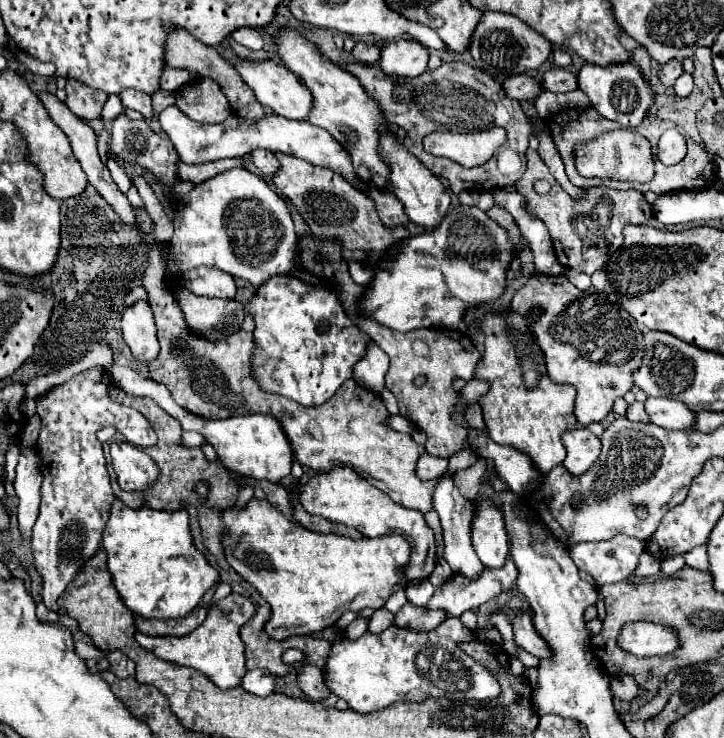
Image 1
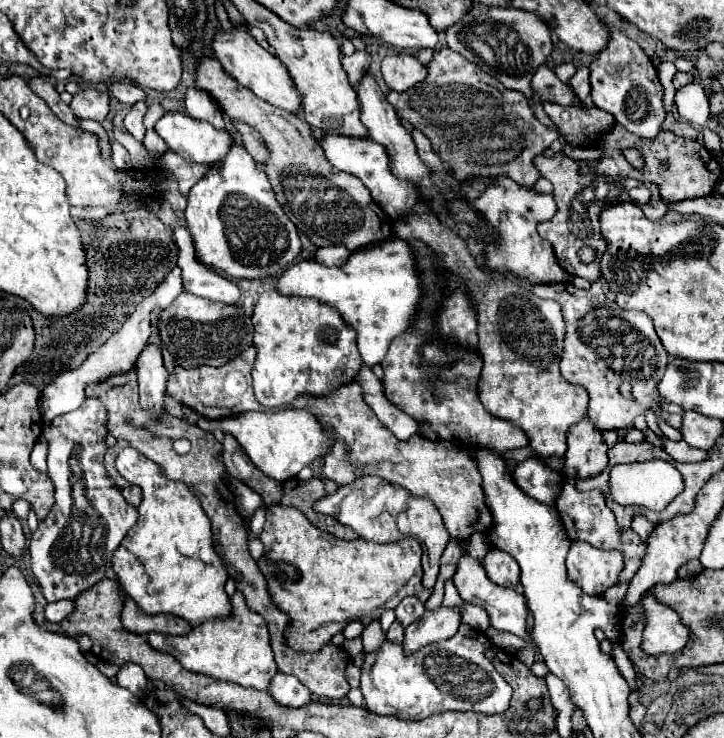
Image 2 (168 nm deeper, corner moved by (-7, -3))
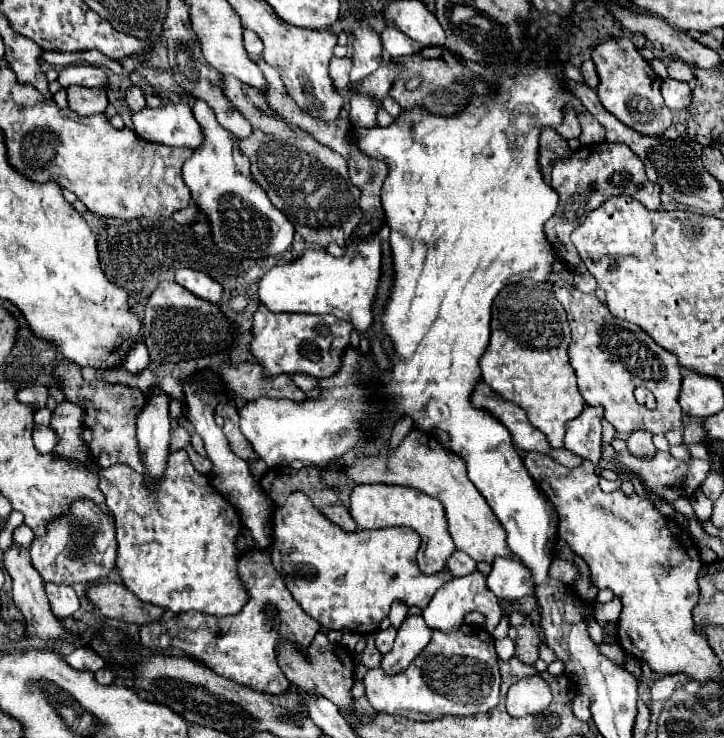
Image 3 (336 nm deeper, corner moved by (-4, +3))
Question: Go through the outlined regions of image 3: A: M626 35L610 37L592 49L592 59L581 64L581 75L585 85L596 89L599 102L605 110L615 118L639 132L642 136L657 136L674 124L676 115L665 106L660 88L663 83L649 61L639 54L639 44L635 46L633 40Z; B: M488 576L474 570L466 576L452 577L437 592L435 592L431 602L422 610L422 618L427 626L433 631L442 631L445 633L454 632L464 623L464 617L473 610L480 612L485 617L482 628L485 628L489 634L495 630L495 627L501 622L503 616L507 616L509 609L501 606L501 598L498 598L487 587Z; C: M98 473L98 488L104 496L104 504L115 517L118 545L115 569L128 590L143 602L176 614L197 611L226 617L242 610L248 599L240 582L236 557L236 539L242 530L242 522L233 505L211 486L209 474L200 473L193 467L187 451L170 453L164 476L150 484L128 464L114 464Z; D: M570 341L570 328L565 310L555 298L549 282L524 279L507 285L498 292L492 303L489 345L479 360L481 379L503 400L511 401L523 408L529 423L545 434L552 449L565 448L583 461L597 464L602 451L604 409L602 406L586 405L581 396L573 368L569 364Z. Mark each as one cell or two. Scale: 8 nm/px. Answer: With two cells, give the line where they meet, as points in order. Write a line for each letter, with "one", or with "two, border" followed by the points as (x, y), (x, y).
A: two, border (592, 59), (591, 61), (598, 78), (596, 89)
B: one
C: one
D: two, border (585, 404), (576, 416), (565, 423), (564, 447)

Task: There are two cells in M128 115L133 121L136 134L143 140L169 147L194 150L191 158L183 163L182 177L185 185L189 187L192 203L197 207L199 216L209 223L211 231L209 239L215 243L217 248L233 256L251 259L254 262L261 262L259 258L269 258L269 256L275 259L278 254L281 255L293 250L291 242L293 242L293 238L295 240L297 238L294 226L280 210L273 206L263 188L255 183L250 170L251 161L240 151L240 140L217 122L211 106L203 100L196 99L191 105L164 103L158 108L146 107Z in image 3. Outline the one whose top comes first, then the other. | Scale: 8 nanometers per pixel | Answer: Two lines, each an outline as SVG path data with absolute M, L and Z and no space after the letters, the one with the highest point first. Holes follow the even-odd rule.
M196 99L193 100L191 107L195 119L203 127L204 141L193 151L191 158L183 163L182 177L185 185L189 187L192 203L197 207L199 216L209 223L211 231L209 239L226 253L251 259L254 262L261 262L259 258L269 258L269 256L275 259L278 254L291 252L293 250L291 242L293 238L295 240L297 238L294 226L280 210L273 206L263 188L255 183L250 170L251 161L240 151L240 140L217 122L214 111L206 102Z
M164 103L158 108L146 107L128 115L136 134L148 142L190 150L203 144L203 127L187 103Z

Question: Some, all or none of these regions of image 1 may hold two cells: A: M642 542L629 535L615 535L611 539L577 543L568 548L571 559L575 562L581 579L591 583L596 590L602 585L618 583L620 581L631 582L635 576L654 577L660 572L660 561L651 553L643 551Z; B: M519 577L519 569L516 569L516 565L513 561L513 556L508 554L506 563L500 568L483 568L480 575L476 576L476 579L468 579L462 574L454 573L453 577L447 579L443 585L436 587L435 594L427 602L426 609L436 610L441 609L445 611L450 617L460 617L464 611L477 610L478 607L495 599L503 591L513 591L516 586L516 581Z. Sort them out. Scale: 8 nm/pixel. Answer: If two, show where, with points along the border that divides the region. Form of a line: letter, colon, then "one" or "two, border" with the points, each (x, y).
A: two, border (643, 551), (639, 556), (638, 564), (627, 579)
B: one

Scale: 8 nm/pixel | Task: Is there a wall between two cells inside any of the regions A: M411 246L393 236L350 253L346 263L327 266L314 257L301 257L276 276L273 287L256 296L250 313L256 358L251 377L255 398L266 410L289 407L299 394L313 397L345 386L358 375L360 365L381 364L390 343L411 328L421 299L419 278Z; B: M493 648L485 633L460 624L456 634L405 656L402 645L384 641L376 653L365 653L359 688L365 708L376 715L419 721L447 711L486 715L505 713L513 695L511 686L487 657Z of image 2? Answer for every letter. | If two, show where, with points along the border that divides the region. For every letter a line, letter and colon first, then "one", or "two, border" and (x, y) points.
A: two, border (272, 287), (283, 296), (306, 297), (332, 306), (356, 332), (356, 346), (363, 362)
B: one

